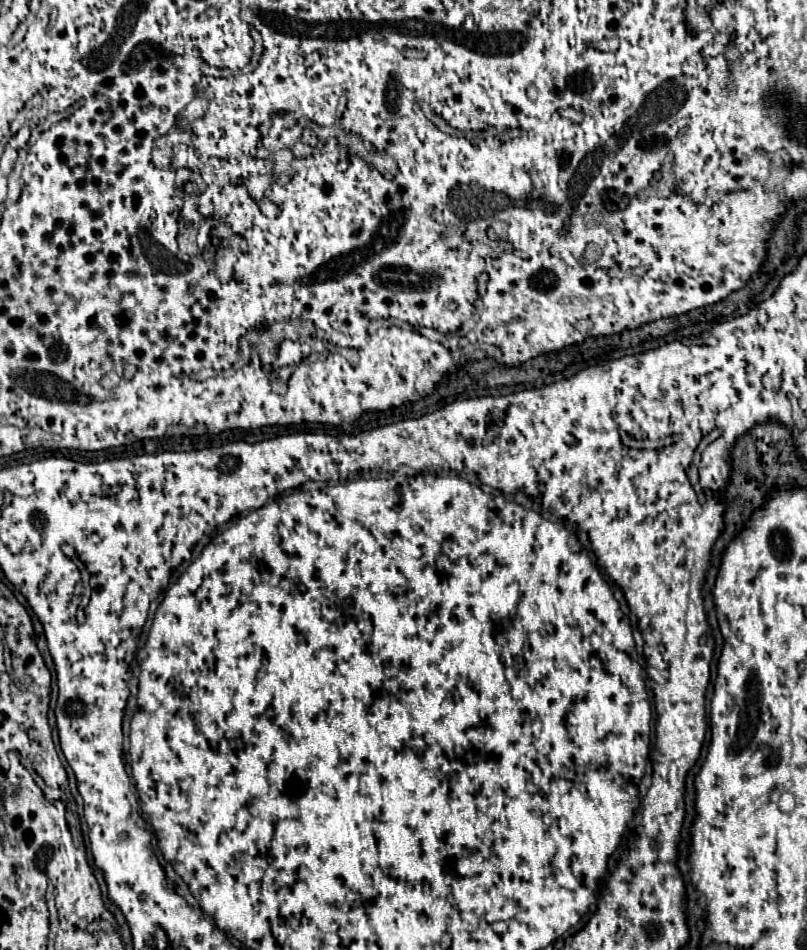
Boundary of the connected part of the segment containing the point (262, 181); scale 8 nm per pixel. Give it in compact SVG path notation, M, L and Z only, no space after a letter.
M254 175L249 176L248 178L241 178L238 180L238 183L240 185L244 185L247 188L250 196L258 203L267 201L271 202L266 200L266 197L264 196L266 188L270 185L270 182L267 182L266 180L266 175Z

